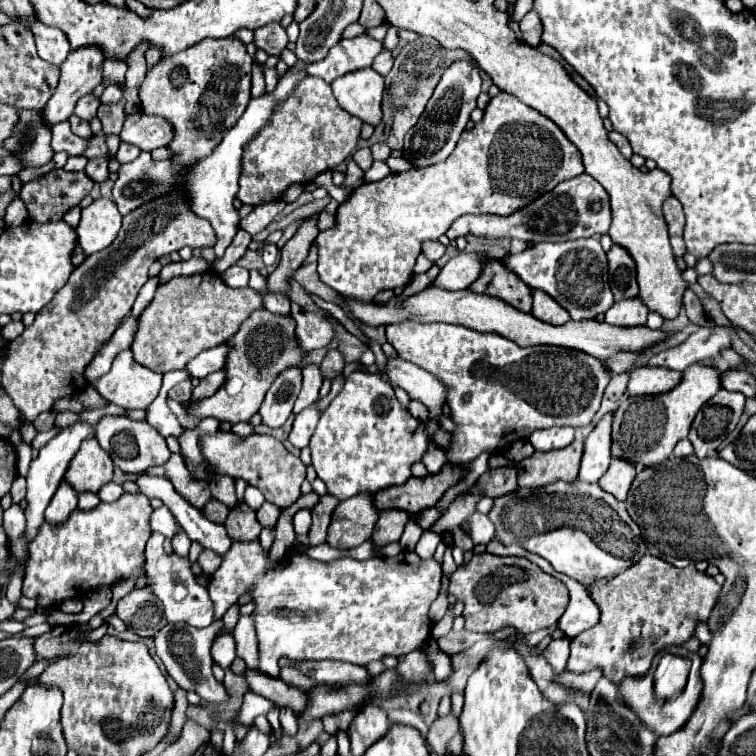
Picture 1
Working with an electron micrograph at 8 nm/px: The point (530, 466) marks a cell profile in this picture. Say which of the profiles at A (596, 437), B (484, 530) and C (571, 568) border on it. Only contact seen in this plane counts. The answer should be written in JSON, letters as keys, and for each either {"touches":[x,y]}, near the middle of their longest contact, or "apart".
{"A":{"touches":[581,459]},"B":"apart","C":{"touches":[546,484]}}

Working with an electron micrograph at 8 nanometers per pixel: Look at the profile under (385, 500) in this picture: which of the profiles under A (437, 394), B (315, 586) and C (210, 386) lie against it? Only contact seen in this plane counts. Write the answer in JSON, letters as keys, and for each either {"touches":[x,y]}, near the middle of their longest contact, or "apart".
{"A":"apart","B":"apart","C":"apart"}

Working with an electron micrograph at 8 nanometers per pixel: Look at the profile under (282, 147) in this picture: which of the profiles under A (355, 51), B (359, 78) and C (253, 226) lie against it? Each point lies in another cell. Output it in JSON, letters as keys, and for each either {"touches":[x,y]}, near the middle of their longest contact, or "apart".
{"A":{"touches":[320,77]},"B":{"touches":[341,106]},"C":{"touches":[267,202]}}

